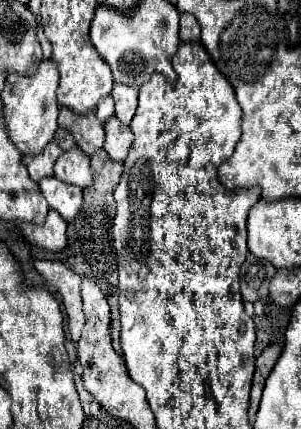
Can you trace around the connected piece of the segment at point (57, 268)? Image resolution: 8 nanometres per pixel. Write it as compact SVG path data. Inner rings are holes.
M35 260L35 270L43 276L43 280L55 288L55 292L61 296L61 302L65 306L67 314L67 326L73 344L81 338L81 330L85 324L85 316L81 310L81 276L77 276L73 270L69 270L63 262L51 262L51 260Z

